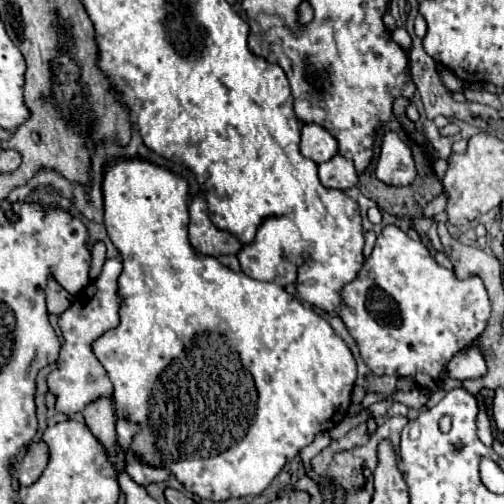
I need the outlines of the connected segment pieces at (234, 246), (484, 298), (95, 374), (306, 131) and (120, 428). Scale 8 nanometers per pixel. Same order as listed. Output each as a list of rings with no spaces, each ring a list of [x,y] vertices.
[[[196,197],[190,203],[188,237],[190,237],[190,245],[198,253],[210,255],[210,257],[238,255],[238,251],[242,249],[242,245],[238,243],[238,239],[234,235],[230,235],[226,231],[220,231],[212,225],[212,221],[208,217],[206,201],[202,197]]]
[[[386,225],[382,229],[376,239],[374,251],[370,253],[362,271],[352,283],[344,287],[342,299],[344,307],[340,309],[340,319],[356,339],[360,355],[368,369],[376,375],[412,377],[416,387],[430,395],[438,389],[448,361],[458,351],[476,343],[490,317],[490,297],[486,295],[480,277],[468,277],[464,281],[458,279],[452,269],[440,267],[420,241],[410,239],[396,225]]]
[[[106,259],[102,273],[96,281],[92,281],[80,297],[74,297],[72,305],[60,315],[60,329],[64,337],[64,345],[58,357],[58,369],[48,375],[48,387],[56,395],[56,411],[64,415],[72,415],[82,411],[96,397],[112,397],[112,383],[108,379],[106,369],[92,353],[92,343],[102,337],[106,331],[114,329],[120,323],[120,305],[122,297],[118,295],[118,275],[122,273],[120,259]]]
[[[308,123],[302,127],[300,151],[314,163],[324,163],[338,153],[338,141],[320,125]]]
[[[118,419],[116,421],[116,433],[118,433],[118,441],[120,441],[120,445],[126,449],[128,445],[130,445],[130,441],[132,441],[132,437],[134,437],[134,433],[138,431],[138,425],[134,425],[134,423],[128,423],[128,421],[124,421],[124,419]]]

